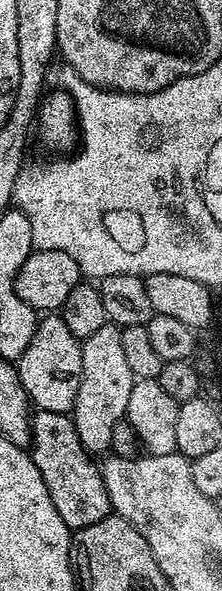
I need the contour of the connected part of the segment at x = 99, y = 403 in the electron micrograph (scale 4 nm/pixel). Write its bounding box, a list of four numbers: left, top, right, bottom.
[72,324,136,455]

